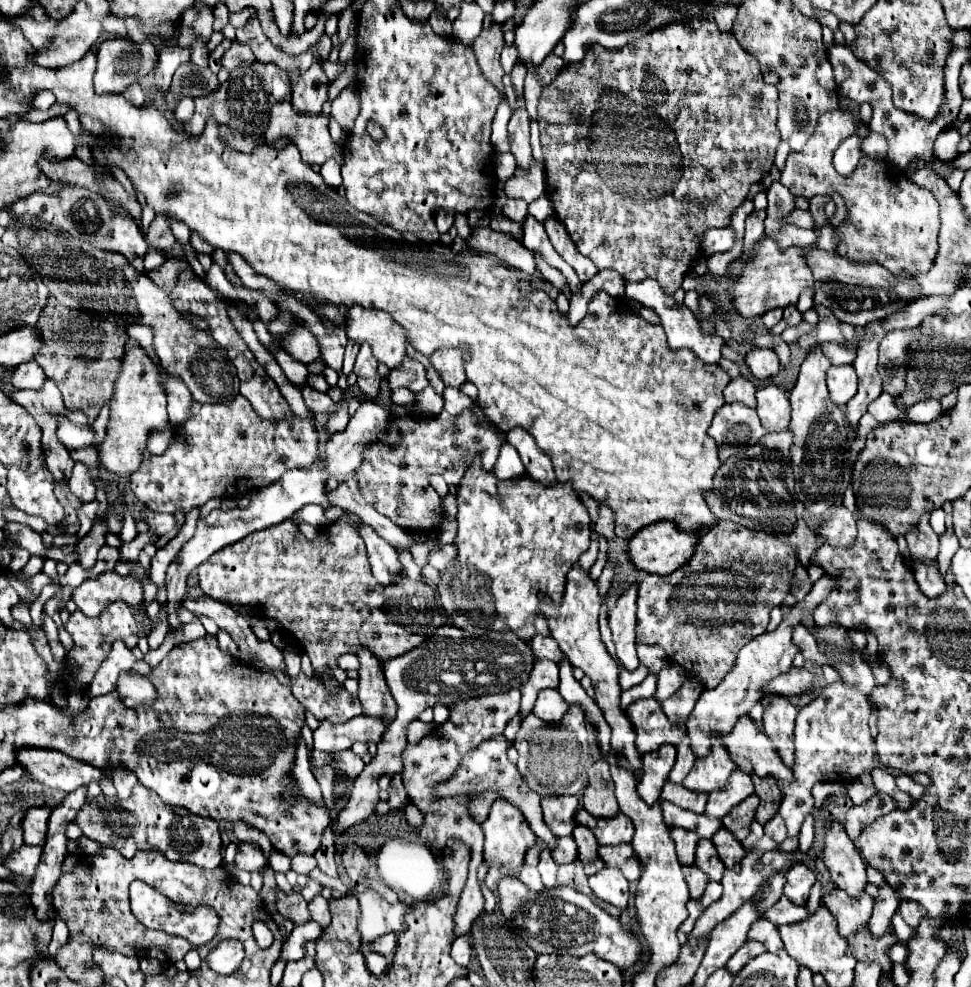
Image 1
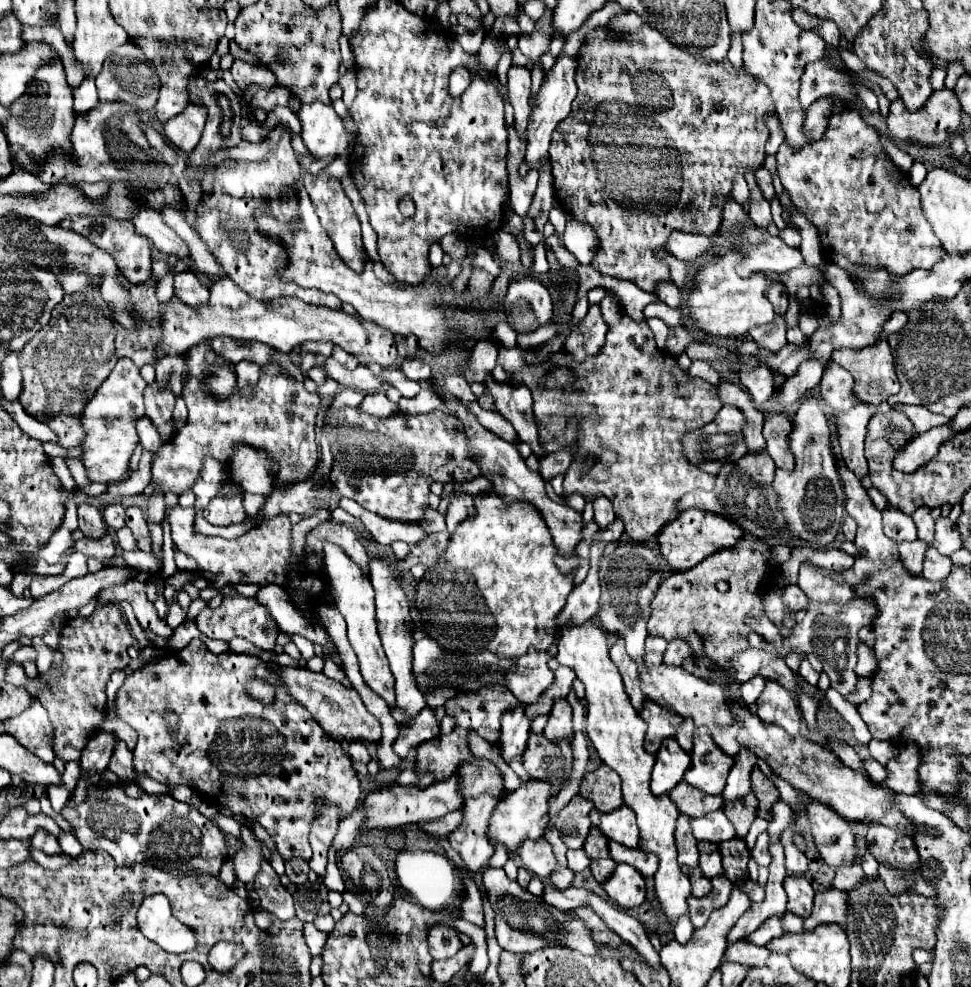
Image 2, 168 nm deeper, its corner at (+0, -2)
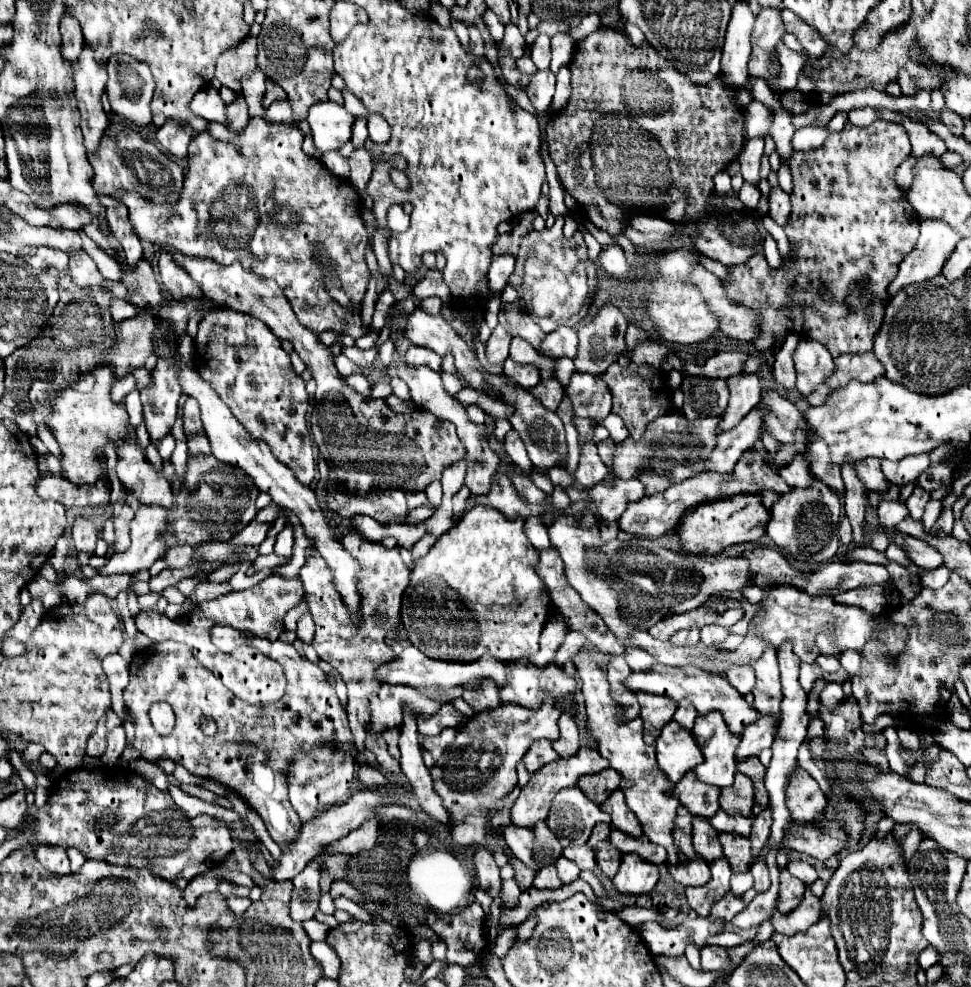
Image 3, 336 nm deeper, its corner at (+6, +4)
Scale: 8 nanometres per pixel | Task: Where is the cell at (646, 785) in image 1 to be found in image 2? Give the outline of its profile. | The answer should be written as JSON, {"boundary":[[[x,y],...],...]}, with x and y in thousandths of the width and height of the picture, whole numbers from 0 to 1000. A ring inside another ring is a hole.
{"boundary":[[[686,749],[676,763],[676,775],[671,779],[669,801],[680,807],[688,803],[696,793],[702,791],[704,781],[711,777],[711,765],[696,753],[696,749]]]}

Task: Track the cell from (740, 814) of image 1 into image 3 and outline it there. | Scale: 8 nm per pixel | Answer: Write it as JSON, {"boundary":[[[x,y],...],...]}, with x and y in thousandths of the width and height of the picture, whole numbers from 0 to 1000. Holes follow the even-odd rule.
{"boundary":[[[758,783],[758,791],[754,797],[746,797],[742,803],[742,818],[748,824],[764,824],[770,826],[777,816],[777,801],[772,787]]]}

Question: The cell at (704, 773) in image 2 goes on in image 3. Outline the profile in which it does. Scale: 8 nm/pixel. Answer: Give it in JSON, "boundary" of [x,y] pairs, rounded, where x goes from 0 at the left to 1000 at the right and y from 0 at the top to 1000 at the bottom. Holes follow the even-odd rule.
{"boundary":[[[742,722],[719,726],[713,743],[727,767],[725,773],[715,779],[719,789],[729,795],[752,797],[758,785],[756,759],[764,747],[748,739],[748,730],[744,730]]]}

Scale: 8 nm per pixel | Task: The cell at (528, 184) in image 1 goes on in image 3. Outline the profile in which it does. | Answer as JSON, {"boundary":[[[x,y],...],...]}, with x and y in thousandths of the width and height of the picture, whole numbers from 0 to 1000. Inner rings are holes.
{"boundary":[[[577,70],[577,74],[573,76],[573,94],[571,94],[571,100],[568,100],[568,108],[571,112],[577,112],[583,108],[585,100],[587,100],[587,70]]]}

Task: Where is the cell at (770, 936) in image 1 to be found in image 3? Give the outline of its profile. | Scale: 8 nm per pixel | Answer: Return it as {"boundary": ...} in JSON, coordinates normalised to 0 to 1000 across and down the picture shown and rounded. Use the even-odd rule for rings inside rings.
{"boundary":[[[723,959],[721,966],[721,978],[723,984],[735,984],[735,982],[746,982],[750,978],[750,968],[746,959]]]}

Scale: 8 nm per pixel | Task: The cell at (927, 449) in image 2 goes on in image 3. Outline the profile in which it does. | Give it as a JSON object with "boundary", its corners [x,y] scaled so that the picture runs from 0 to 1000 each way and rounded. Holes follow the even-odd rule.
{"boundary":[[[937,461],[937,463],[931,463],[925,469],[908,467],[908,479],[912,481],[912,485],[919,491],[929,493],[929,491],[941,487],[956,471],[958,471],[958,463],[956,461]]]}

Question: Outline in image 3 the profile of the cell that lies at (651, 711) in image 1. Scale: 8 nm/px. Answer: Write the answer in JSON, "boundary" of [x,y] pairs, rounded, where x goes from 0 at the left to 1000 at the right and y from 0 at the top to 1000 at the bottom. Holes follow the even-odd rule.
{"boundary":[[[657,702],[655,706],[659,712],[659,728],[663,730],[663,751],[674,755],[682,737],[692,728],[698,712],[690,710],[690,706],[669,702]]]}

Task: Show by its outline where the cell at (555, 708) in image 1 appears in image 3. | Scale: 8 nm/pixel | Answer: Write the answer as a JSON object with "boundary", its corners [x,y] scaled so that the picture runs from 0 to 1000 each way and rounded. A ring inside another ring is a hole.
{"boundary":[[[581,722],[577,726],[577,749],[568,753],[571,761],[579,767],[579,769],[587,769],[591,763],[595,763],[597,759],[597,749],[595,749],[595,737],[591,733],[591,728]]]}

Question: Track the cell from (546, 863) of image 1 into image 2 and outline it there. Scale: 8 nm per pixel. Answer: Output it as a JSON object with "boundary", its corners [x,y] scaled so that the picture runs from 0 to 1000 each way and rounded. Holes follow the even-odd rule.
{"boundary":[[[542,850],[533,862],[538,876],[548,882],[554,891],[562,893],[566,889],[566,884],[573,878],[573,868],[568,864],[568,858],[564,858],[562,850]]]}

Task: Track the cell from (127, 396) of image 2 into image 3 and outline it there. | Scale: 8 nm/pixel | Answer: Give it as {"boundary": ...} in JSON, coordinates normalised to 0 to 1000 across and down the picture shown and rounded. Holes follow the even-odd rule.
{"boundary":[[[99,372],[80,388],[64,394],[54,406],[54,420],[49,422],[47,431],[64,457],[64,483],[76,491],[93,491],[101,487],[105,477],[99,467],[99,459],[107,457],[111,449],[124,451],[132,445],[130,412],[128,408],[119,410],[113,404],[113,392],[117,386],[119,380],[115,372]]]}

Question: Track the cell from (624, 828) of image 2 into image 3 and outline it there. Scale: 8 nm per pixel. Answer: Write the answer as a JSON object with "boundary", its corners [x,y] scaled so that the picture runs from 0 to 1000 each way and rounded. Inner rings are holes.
{"boundary":[[[634,799],[628,810],[628,826],[630,826],[630,836],[636,838],[639,842],[643,842],[645,846],[651,848],[659,848],[661,846],[661,836],[657,832],[657,828],[653,828],[653,824],[647,820],[645,812],[643,812],[643,803],[639,799]]]}

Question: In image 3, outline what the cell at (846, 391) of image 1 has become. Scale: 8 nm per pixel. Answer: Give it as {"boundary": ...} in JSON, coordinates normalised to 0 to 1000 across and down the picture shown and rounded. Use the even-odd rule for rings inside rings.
{"boundary":[[[826,343],[818,358],[820,374],[820,394],[826,400],[834,400],[844,388],[849,388],[859,378],[859,364],[853,354],[836,343]]]}

